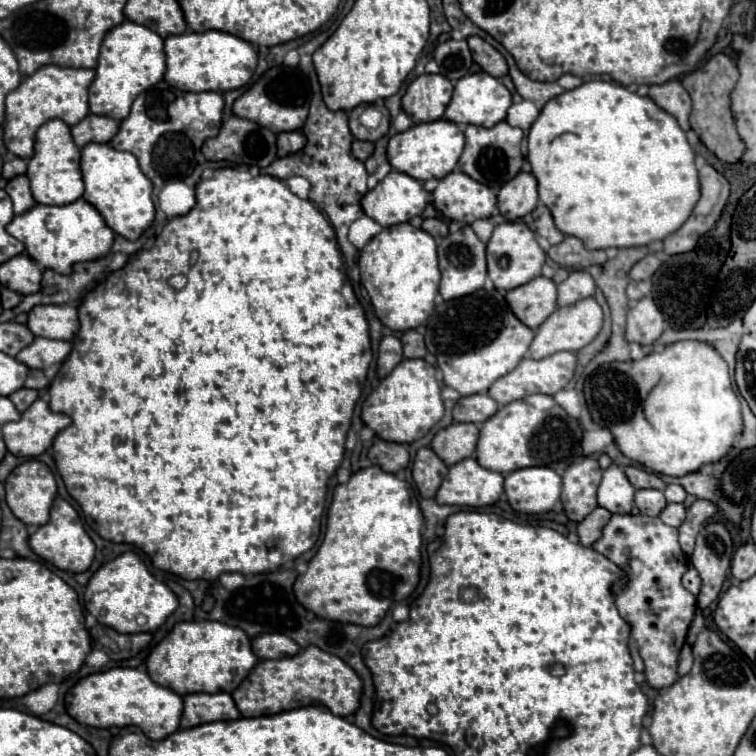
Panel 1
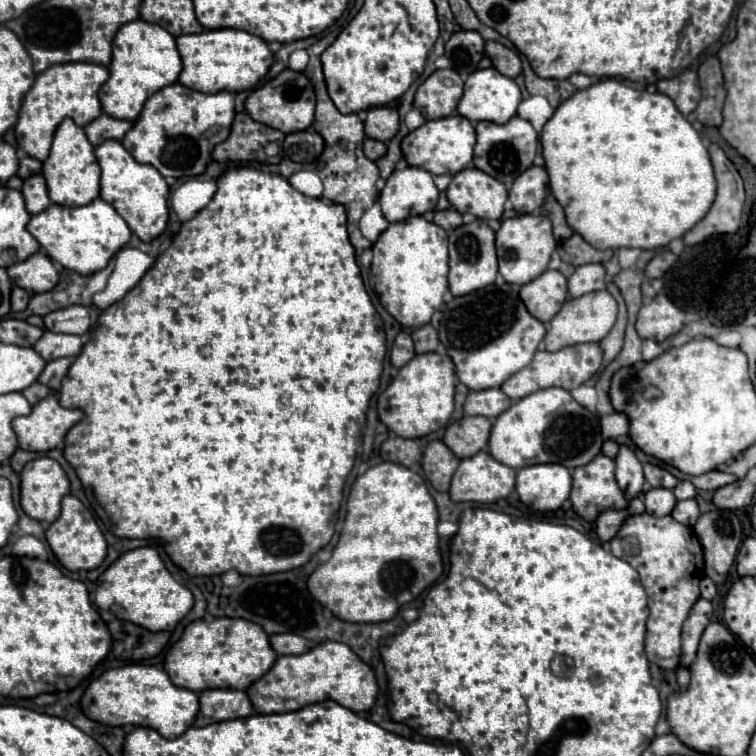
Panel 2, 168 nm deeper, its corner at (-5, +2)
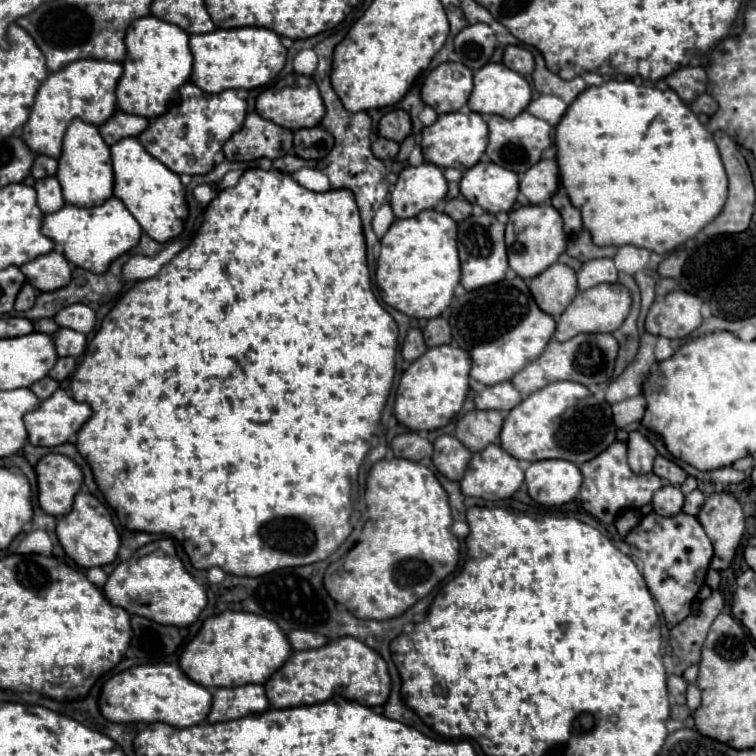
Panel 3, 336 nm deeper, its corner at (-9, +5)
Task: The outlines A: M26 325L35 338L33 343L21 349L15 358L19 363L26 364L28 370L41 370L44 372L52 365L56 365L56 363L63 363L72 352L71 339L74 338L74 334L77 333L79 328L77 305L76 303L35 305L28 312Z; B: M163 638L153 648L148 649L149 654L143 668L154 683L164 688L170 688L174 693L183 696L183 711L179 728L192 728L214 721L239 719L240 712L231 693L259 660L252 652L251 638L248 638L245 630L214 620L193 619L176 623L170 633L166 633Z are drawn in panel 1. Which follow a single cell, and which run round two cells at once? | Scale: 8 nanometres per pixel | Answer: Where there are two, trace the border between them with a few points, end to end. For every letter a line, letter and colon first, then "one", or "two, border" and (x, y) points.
A: two, border (35, 337), (46, 336), (70, 342)
B: two, border (230, 694), (224, 691), (213, 693), (189, 692), (183, 696)

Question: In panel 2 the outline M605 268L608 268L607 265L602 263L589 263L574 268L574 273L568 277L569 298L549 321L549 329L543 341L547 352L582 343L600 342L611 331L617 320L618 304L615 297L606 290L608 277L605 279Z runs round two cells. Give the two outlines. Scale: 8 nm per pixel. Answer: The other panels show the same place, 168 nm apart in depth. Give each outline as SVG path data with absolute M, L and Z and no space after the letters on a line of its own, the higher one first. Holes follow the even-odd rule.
M589 263L574 268L574 273L568 277L569 297L577 298L586 293L606 290L608 277L605 279L605 268L602 263Z
M607 290L586 293L577 298L569 297L553 319L549 321L549 329L547 329L543 345L547 352L554 352L559 351L562 347L600 342L613 328L617 314L617 300Z

